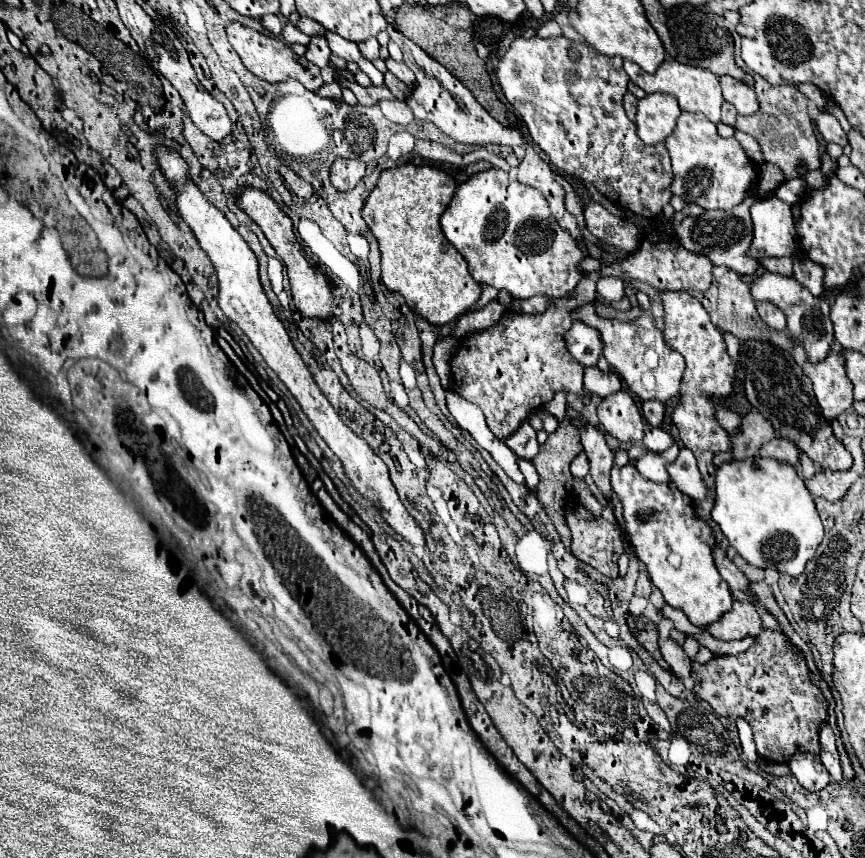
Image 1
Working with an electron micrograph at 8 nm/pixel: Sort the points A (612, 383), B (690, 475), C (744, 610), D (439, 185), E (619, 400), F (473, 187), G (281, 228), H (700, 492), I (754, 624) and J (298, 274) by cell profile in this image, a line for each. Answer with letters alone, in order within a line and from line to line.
A
B H
C I
D
E
F
G J

